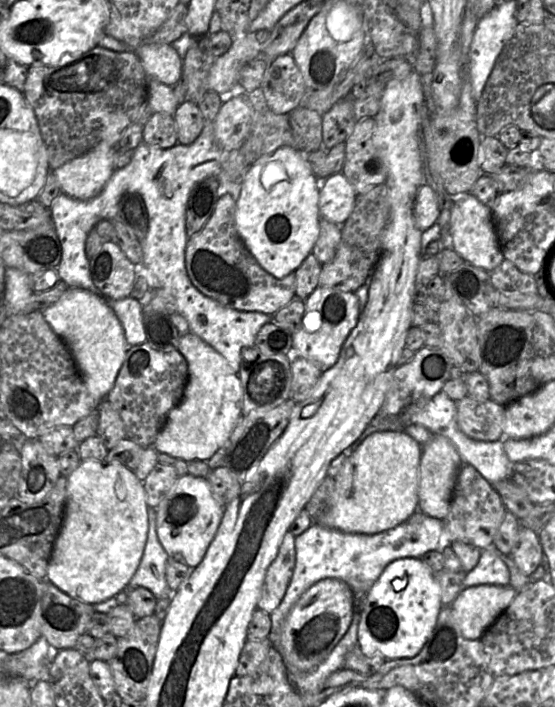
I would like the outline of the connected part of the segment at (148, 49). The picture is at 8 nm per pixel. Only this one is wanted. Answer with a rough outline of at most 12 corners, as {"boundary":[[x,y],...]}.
{"boundary":[[171,44],[135,50],[148,78],[174,86],[182,59]]}

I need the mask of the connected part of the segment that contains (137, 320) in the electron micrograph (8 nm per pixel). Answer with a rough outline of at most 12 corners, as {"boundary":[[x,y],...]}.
{"boundary":[[105,298],[121,322],[128,344],[145,343],[141,302]]}

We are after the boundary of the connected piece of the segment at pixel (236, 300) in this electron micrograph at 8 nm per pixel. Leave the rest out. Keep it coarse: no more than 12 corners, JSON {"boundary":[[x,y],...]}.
{"boundary":[[219,196],[188,237],[185,266],[204,295],[274,315],[295,296],[295,273],[276,278]]}

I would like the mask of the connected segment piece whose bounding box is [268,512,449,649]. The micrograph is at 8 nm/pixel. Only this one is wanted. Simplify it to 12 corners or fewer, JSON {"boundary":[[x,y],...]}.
{"boundary":[[416,512],[376,534],[313,523],[295,538],[287,591],[270,614],[279,649],[298,599],[326,578],[363,598],[391,562],[449,546]]}

